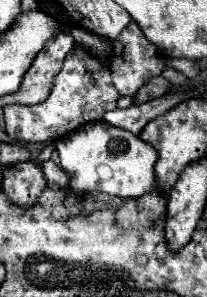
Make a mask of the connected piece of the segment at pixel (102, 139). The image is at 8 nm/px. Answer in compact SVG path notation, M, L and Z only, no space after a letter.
M104 120L84 124L70 132L70 136L58 140L56 150L60 154L60 166L70 174L70 188L78 194L98 190L112 196L138 198L156 190L154 164L158 160L158 152L124 128L110 126Z

